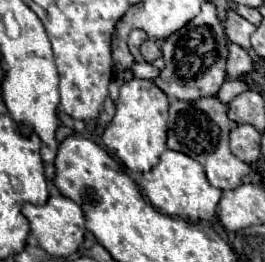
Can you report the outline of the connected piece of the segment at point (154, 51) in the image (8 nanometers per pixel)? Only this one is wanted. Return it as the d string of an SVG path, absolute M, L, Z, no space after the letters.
M146 39L144 43L142 43L142 47L140 47L140 53L142 53L142 57L148 61L148 63L152 63L154 59L158 59L162 53L160 53L160 47L158 47L158 43L156 41L152 41L152 39Z

